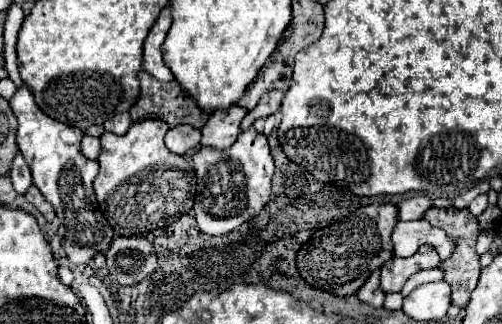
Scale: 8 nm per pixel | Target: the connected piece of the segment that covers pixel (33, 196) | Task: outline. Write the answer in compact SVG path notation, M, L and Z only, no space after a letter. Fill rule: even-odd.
M32 185L24 197L28 199L28 203L32 203L32 205L44 215L44 219L46 219L48 223L52 223L52 219L56 217L56 213L54 213L54 209L50 207L50 203L46 203L46 199L44 199L44 195L38 191L38 187Z

